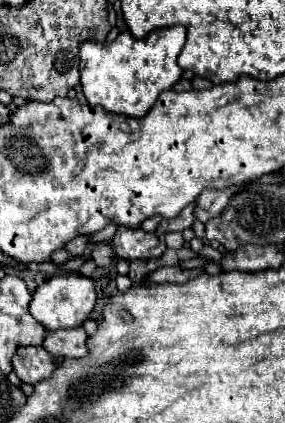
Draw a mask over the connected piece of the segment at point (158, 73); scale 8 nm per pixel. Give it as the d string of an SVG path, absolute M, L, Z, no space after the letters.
M183 26L159 28L145 38L133 38L121 32L111 44L85 42L81 46L81 86L91 106L103 106L107 112L141 118L155 104L163 90L173 88L181 78L177 56L185 44L187 30Z

